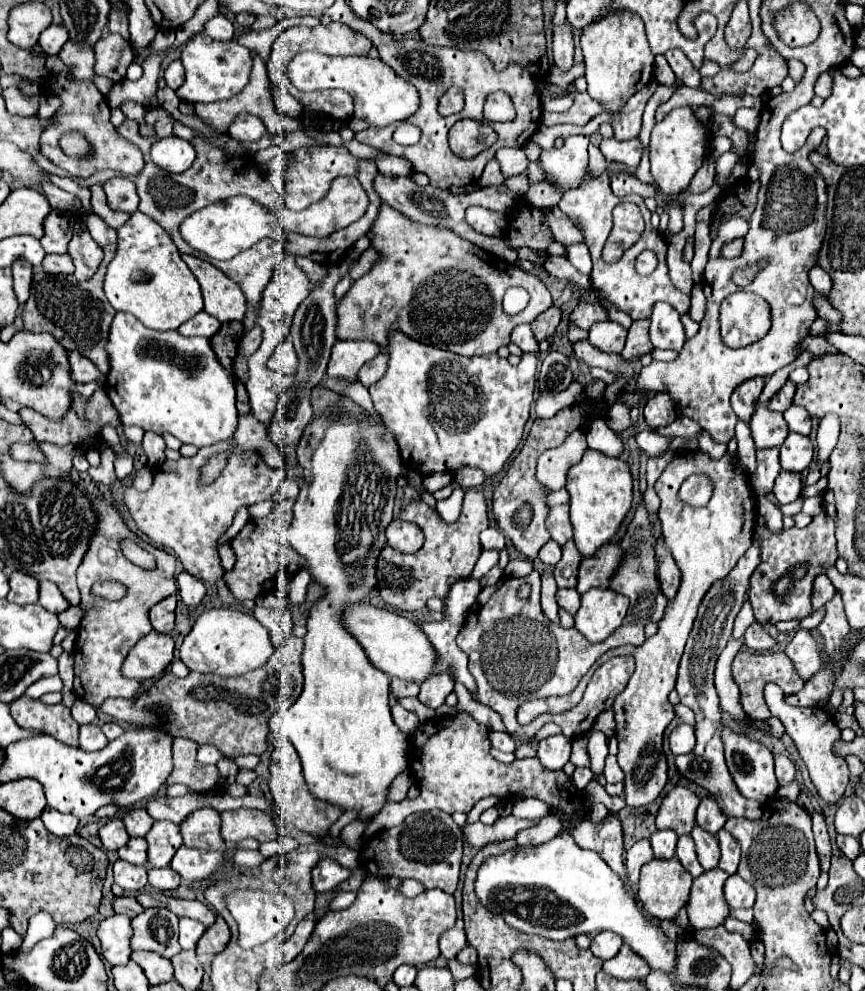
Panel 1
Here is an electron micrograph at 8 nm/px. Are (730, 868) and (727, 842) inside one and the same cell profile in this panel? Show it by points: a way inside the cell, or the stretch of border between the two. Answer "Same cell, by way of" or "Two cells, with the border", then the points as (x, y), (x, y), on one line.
Same cell, by way of (727, 855)

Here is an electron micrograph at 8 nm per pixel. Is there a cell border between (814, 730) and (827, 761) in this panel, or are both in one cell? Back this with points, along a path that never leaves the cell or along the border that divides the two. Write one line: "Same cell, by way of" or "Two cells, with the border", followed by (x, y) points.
Same cell, by way of (816, 748)

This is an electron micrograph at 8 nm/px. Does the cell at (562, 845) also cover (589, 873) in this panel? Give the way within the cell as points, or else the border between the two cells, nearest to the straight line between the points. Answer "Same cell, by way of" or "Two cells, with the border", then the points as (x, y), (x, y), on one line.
Same cell, by way of (578, 858)

